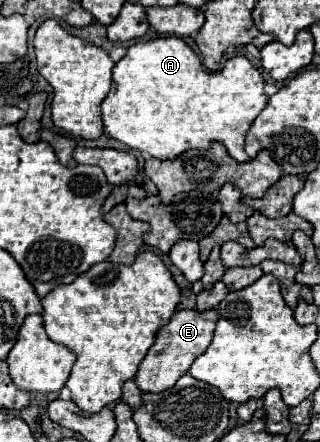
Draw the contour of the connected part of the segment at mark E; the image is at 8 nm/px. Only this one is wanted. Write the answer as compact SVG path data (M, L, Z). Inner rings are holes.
M191 309L175 311L173 317L165 325L159 327L155 343L151 345L151 349L143 357L139 371L135 375L137 387L141 391L151 391L151 393L161 393L165 389L171 389L175 385L175 381L183 373L189 371L191 361L195 357L199 357L209 347L217 319L219 319L219 313L215 309L209 309L209 311L203 311L203 313L191 311Z

